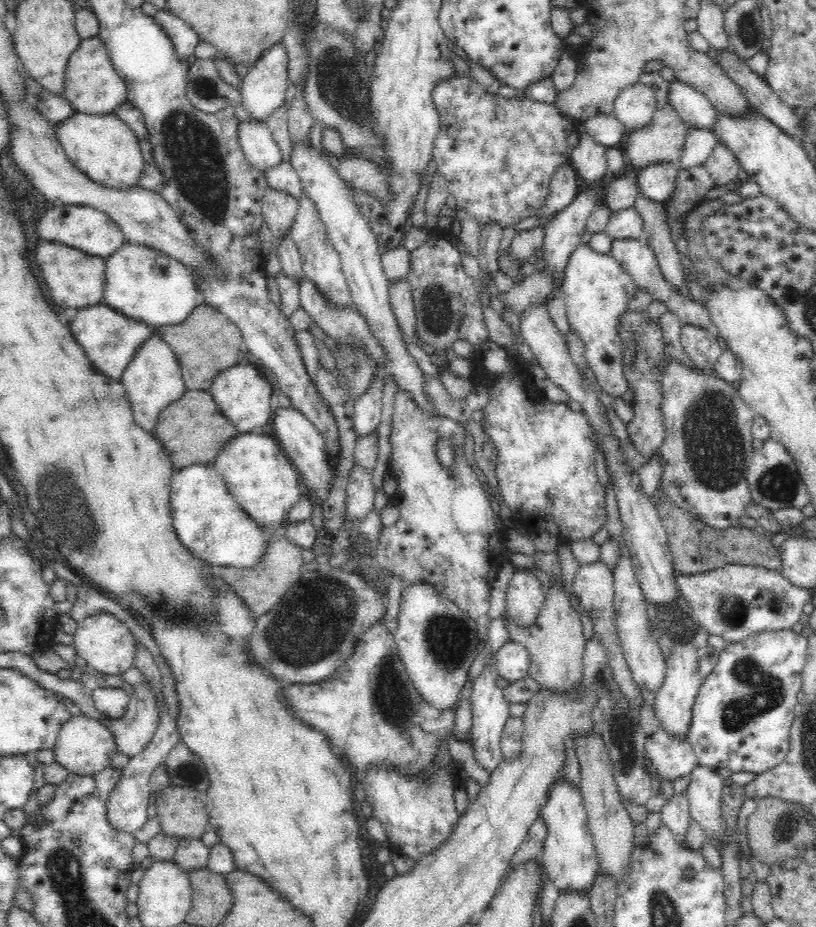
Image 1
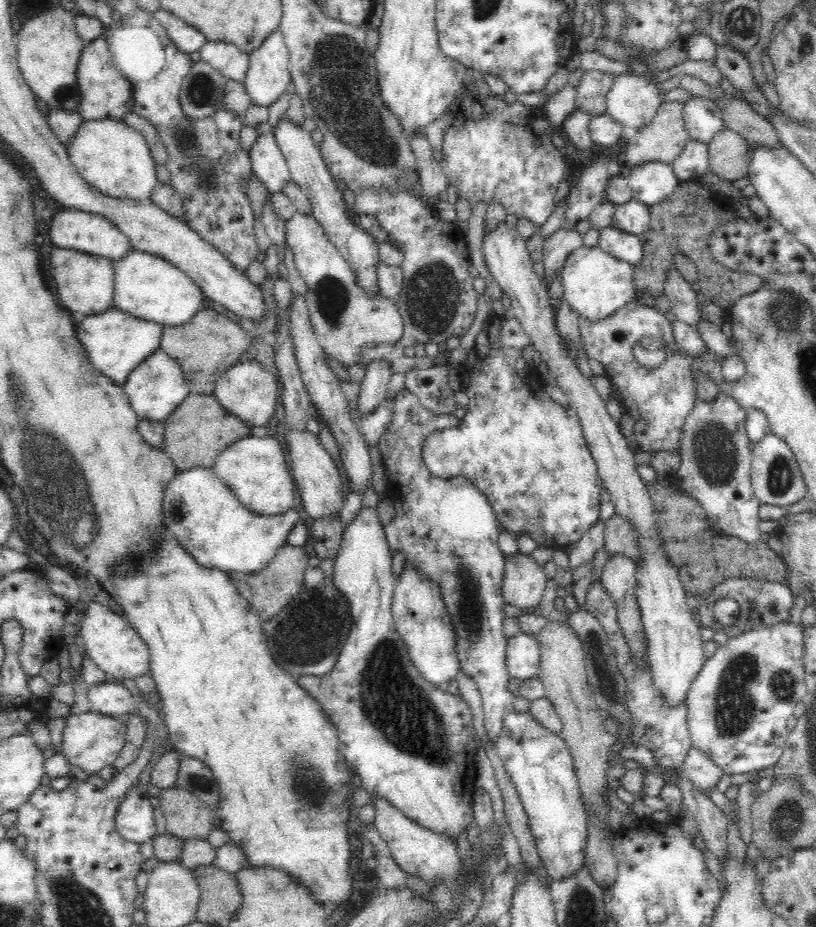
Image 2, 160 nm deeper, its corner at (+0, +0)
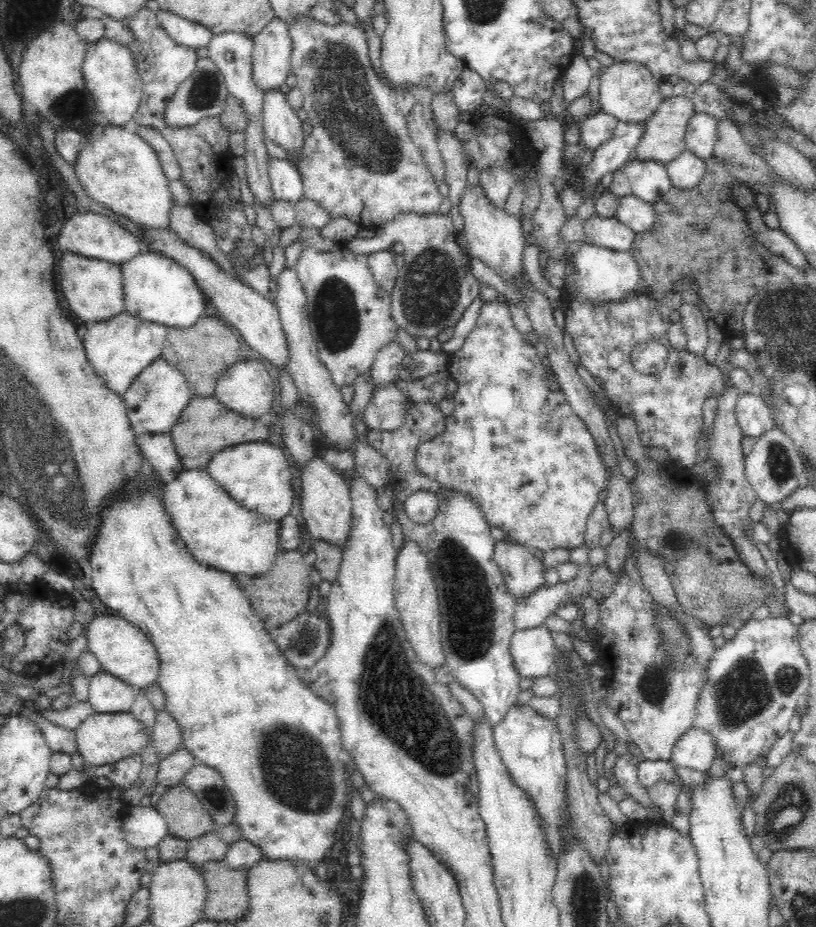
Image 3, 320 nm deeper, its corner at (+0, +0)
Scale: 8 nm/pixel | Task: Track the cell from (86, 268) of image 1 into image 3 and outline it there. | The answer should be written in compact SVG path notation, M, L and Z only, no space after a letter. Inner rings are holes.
M64 253L58 264L58 276L70 310L87 325L114 318L125 310L121 265Z

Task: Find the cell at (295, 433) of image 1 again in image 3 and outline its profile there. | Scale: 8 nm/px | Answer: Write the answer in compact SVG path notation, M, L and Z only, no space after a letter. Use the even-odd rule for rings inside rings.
M319 456L314 457L306 466L303 466L299 479L301 489L296 491L299 491L299 496L301 496L301 514L308 527L308 532L312 535L312 540L320 540L321 542L332 544L344 550L346 544L348 544L348 540L350 540L350 534L352 534L353 517L353 506L347 479L340 473L336 473L336 471L328 466L328 463Z

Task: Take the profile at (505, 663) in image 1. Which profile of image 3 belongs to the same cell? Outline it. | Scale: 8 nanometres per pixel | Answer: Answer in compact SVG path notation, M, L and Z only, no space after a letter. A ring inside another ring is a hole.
M546 624L517 630L511 638L510 650L516 671L522 678L536 679L550 675L557 650Z

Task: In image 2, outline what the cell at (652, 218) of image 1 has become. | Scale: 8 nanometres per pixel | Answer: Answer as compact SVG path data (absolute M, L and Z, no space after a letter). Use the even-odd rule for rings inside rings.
M674 267L669 270L664 292L669 298L670 309L675 318L689 324L698 332L698 323L704 318L704 311L696 298L697 293Z

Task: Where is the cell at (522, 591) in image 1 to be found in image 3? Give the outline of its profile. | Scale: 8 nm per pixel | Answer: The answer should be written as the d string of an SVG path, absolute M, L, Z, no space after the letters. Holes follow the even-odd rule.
M505 539L495 542L494 553L496 563L504 574L508 593L512 594L517 600L529 596L533 591L537 590L538 586L545 584L544 572L546 568L543 566L543 562L531 554L530 548L526 548L526 546L515 541Z

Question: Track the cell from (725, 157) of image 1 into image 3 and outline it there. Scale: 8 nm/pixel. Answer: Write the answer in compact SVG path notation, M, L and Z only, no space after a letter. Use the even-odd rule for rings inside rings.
M719 120L713 156L720 159L738 181L759 183L774 188L779 177L773 168L756 155L741 136L741 130L730 120Z

